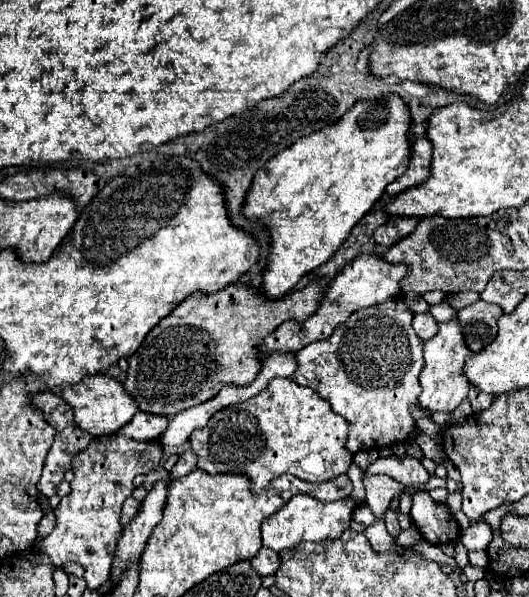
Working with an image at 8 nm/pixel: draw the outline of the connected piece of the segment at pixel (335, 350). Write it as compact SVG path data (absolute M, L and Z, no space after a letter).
M401 299L385 301L381 305L359 309L349 317L349 321L337 325L335 333L327 337L325 341L313 341L313 345L307 345L297 353L297 373L293 375L293 381L299 385L307 385L315 389L325 401L331 403L333 411L343 415L349 421L349 439L347 449L351 453L357 453L361 449L381 449L381 447L393 447L395 443L403 443L417 431L417 421L411 415L411 407L419 409L419 393L421 383L419 375L423 371L423 347L425 341L413 331L411 327L413 313L403 305Z

